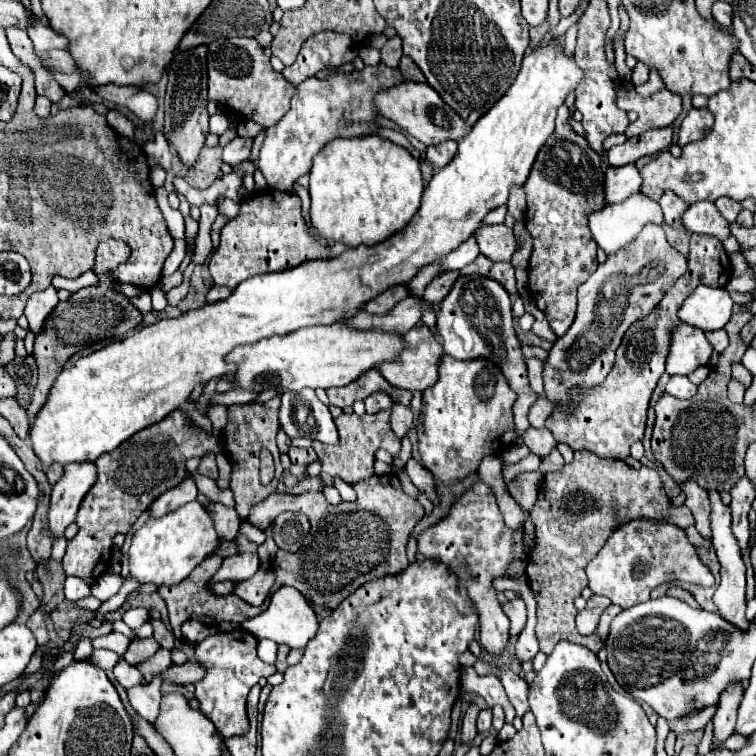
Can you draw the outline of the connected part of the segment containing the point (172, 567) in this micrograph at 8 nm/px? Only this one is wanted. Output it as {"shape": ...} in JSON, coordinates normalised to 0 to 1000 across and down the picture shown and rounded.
{"shape":[[[261,661],[247,664],[245,669],[210,683],[197,685],[173,712],[171,722],[171,759],[184,772],[205,775],[229,775],[242,770],[258,749],[263,749],[276,733],[290,722],[290,709],[284,704],[282,685]]]}

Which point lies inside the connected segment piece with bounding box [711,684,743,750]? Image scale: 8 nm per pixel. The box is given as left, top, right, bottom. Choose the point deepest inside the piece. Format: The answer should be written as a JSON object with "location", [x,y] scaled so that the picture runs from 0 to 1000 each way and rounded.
{"location":[958,954]}

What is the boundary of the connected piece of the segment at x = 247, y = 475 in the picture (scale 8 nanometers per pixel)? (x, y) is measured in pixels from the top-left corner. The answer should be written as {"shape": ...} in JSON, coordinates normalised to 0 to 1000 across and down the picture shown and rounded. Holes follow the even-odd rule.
{"shape":[[[364,524],[353,534],[321,534],[321,537],[303,537],[303,561],[298,566],[295,587],[300,598],[306,601],[303,608],[308,614],[308,627],[306,627],[306,648],[313,661],[313,677],[319,685],[327,685],[332,672],[351,661],[358,651],[364,651],[369,635],[374,632],[374,616],[369,611],[369,595],[364,587],[364,577],[369,569],[369,537],[372,526]],[[353,593],[361,606],[364,606],[364,632],[356,640],[348,640],[343,635],[343,598]]]}

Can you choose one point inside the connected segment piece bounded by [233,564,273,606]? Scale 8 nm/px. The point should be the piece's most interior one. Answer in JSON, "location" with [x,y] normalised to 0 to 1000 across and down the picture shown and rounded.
{"location":[337,780]}

